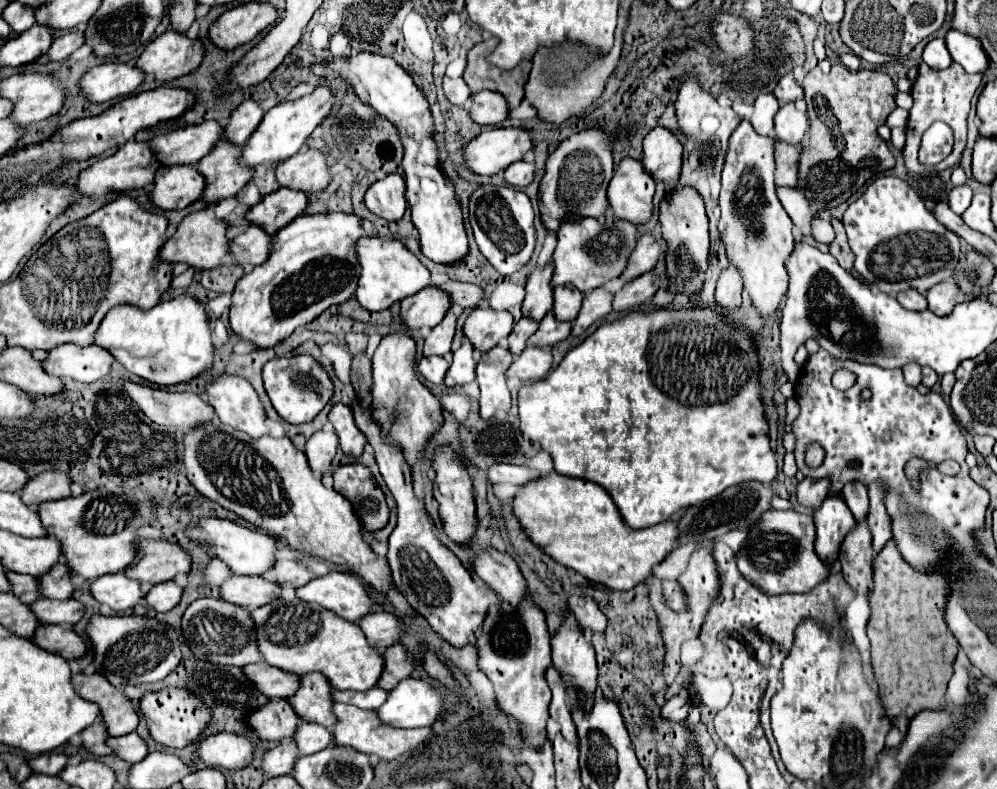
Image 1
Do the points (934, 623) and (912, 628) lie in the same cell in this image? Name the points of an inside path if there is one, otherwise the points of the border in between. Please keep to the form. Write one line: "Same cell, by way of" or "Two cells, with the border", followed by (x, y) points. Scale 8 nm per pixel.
Same cell, by way of (923, 625)

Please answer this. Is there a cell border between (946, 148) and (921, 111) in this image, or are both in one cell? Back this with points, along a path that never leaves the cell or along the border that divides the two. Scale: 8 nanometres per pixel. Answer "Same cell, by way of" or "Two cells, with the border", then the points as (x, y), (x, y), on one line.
Two cells, with the border (924, 164), (939, 164), (950, 155), (954, 143), (953, 132), (950, 126), (942, 121), (935, 121), (924, 132), (919, 149)

